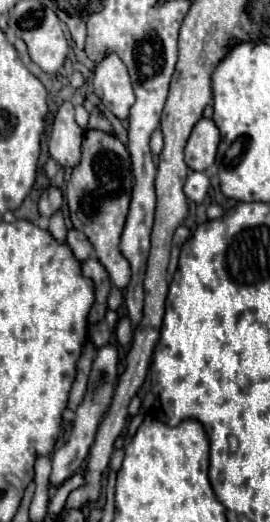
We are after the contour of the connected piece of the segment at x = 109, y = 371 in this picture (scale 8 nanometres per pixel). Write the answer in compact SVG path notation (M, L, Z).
M110 345L98 349L96 359L92 363L92 371L90 371L90 379L88 379L88 389L84 395L84 401L78 405L76 409L76 419L72 425L72 433L70 439L64 447L56 449L52 455L52 473L50 473L50 485L52 487L60 487L64 481L68 481L74 473L82 471L84 461L88 459L90 453L90 445L94 443L94 435L96 429L104 417L104 411L108 409L110 401L112 401L112 393L114 393L114 385L116 385L116 377L118 377L118 351Z

